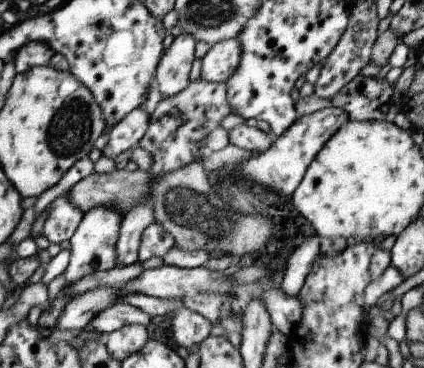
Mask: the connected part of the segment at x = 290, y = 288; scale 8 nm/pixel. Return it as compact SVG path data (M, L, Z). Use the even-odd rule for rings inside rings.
M315 235L310 240L303 241L289 256L283 272L279 288L287 296L296 296L309 270L314 258L319 254L319 237Z

